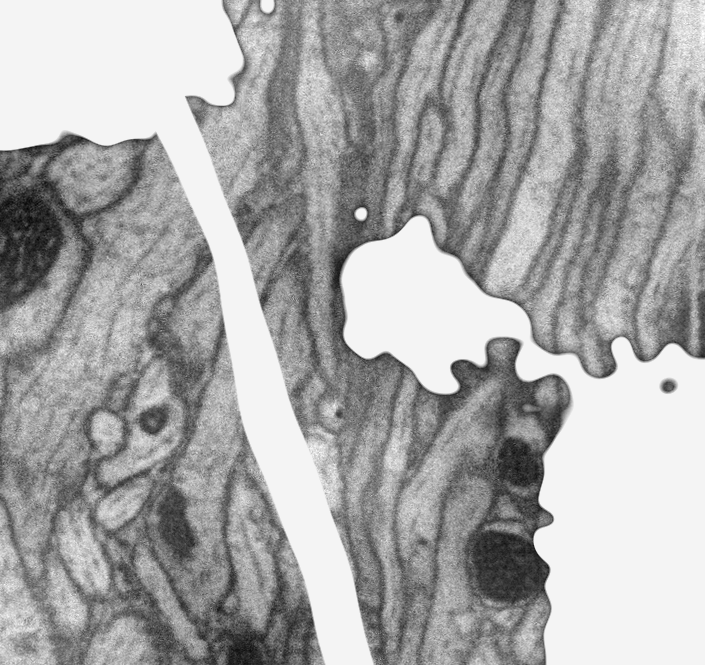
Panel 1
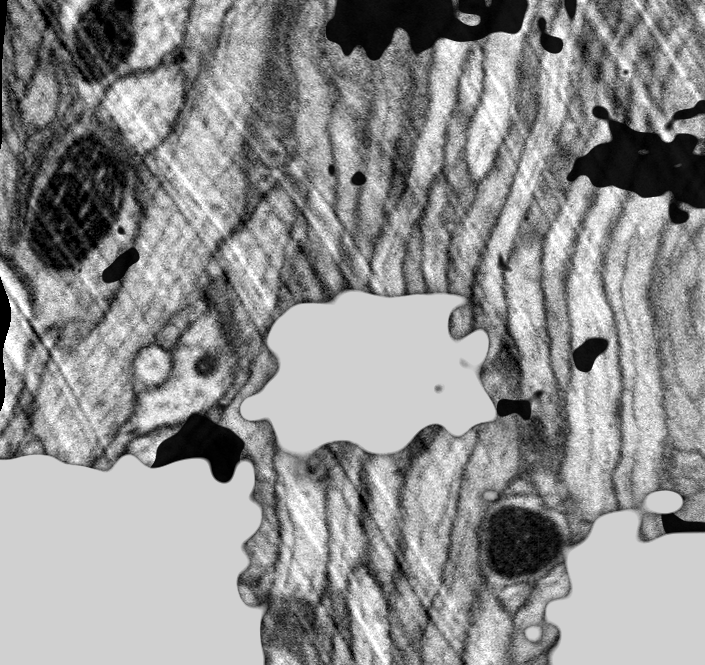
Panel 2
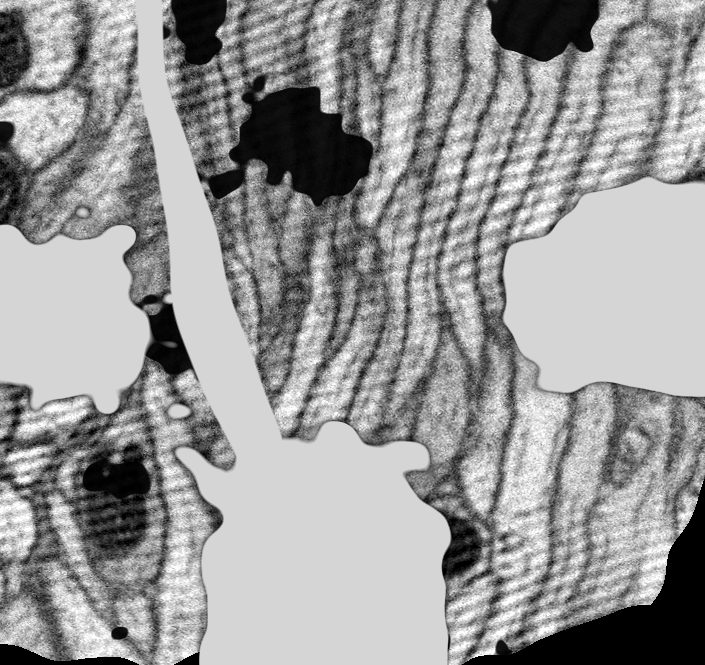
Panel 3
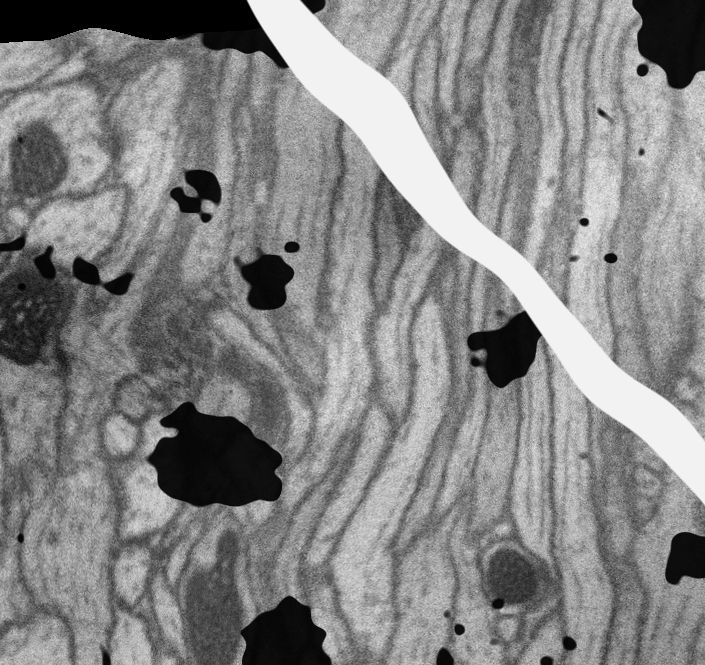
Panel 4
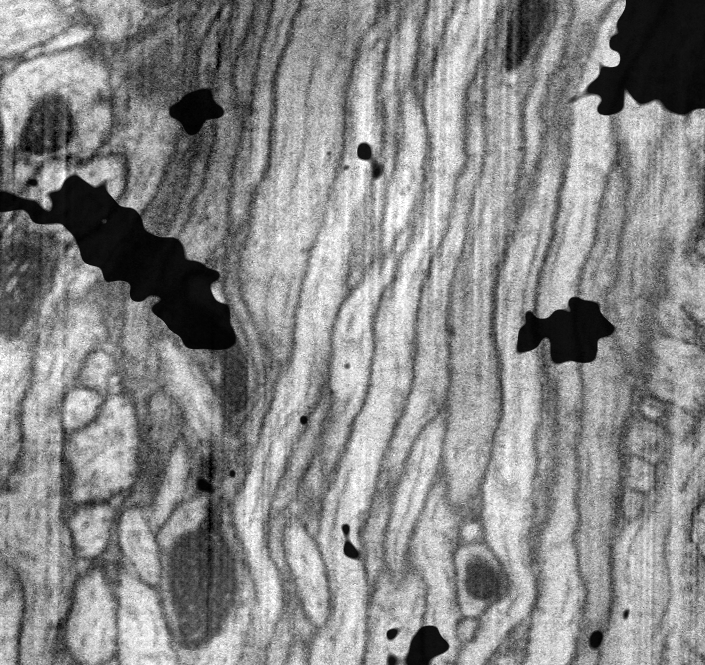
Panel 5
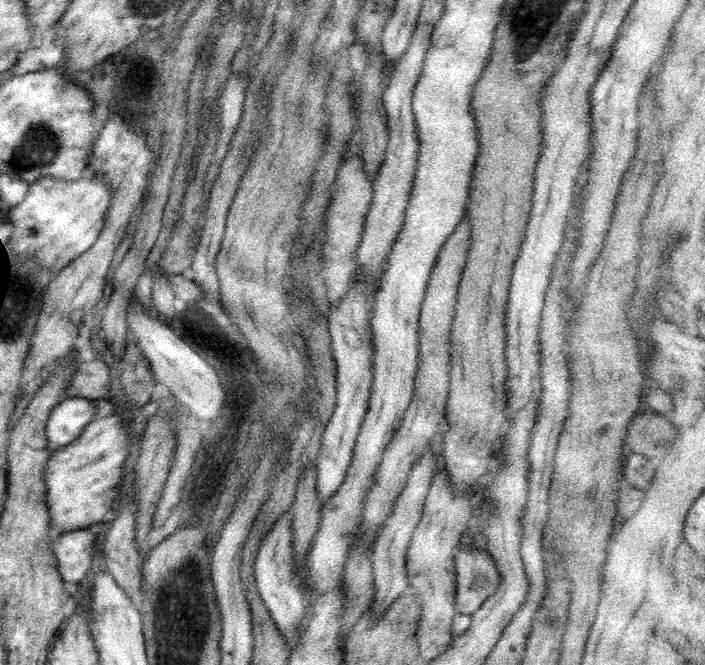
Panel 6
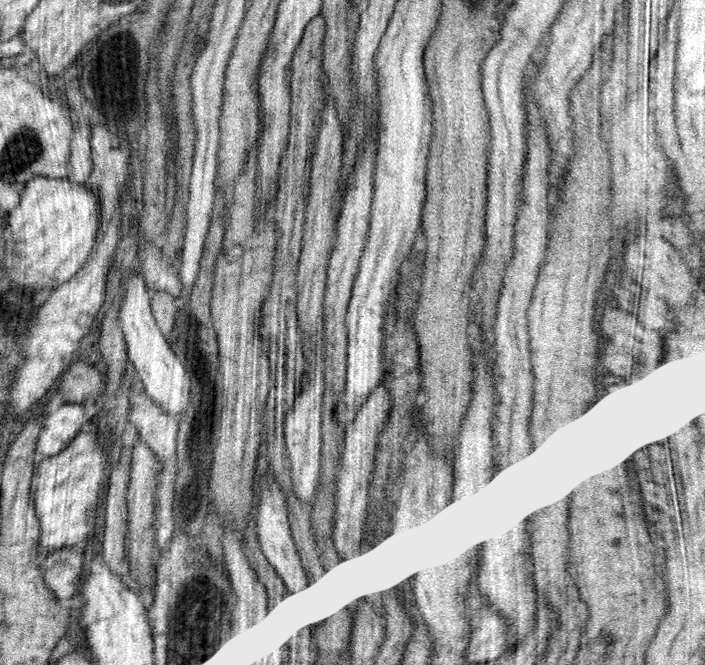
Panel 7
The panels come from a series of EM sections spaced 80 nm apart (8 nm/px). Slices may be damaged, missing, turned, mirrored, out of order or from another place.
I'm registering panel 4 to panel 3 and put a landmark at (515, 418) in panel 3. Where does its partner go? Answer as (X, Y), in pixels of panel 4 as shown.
(550, 462)

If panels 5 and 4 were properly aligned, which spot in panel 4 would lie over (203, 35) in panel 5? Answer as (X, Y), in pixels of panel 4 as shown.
(198, 63)

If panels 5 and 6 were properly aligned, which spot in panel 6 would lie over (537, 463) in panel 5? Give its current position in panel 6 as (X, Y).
(536, 470)

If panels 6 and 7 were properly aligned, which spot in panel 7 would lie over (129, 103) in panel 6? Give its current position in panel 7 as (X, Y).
(110, 91)

